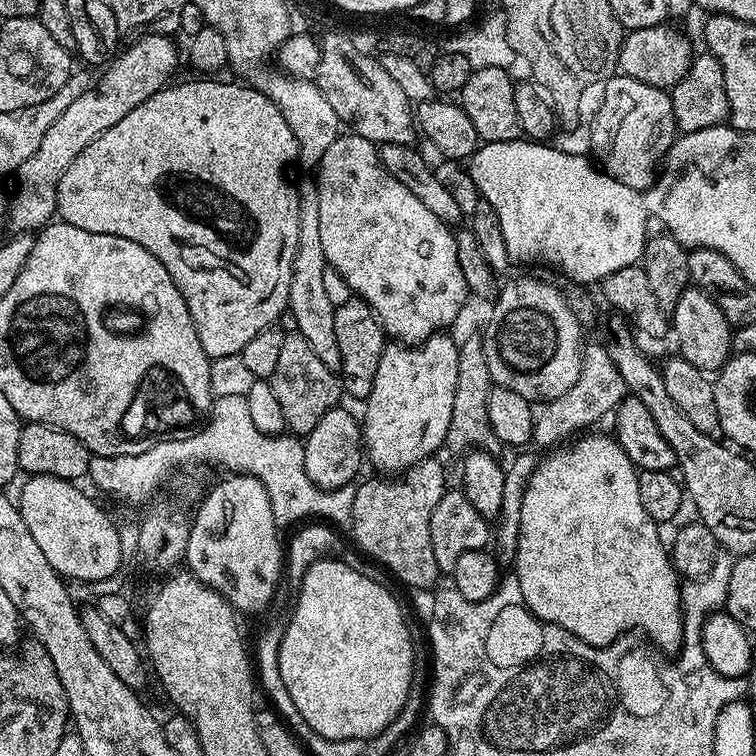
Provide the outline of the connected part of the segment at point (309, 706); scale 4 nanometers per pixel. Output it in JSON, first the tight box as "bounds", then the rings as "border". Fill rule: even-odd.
{"bounds":[278,560,414,740],"border":[[[316,560],[309,566],[307,573],[299,577],[300,601],[292,608],[292,624],[285,623],[283,625],[283,640],[281,650],[278,652],[278,670],[282,670],[282,678],[286,682],[287,692],[298,706],[298,710],[302,712],[302,717],[308,720],[310,730],[331,740],[345,740],[346,738],[365,740],[386,730],[386,726],[390,726],[390,722],[394,722],[396,714],[402,710],[404,697],[407,696],[414,679],[412,636],[410,633],[404,632],[404,612],[402,609],[396,608],[395,594],[388,592],[386,585],[376,583],[380,582],[374,582],[373,577],[359,575],[353,568],[348,568],[344,560]]]}

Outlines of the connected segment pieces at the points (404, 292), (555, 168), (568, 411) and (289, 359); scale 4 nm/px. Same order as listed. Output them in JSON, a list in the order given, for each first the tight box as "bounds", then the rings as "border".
[{"bounds":[314,134,470,345],"border":[[[355,134],[337,136],[336,141],[330,146],[330,150],[326,150],[326,154],[322,154],[320,166],[315,169],[314,176],[316,176],[314,177],[314,183],[318,194],[318,234],[322,237],[322,250],[328,259],[328,267],[334,270],[336,276],[346,278],[347,291],[362,298],[372,307],[380,325],[393,341],[410,345],[420,344],[426,338],[448,330],[448,327],[459,318],[464,303],[470,300],[468,283],[462,274],[462,266],[458,266],[455,231],[443,220],[440,220],[438,214],[432,213],[418,197],[410,194],[410,190],[406,186],[402,186],[402,182],[398,182],[398,178],[394,178],[394,174],[386,171],[380,161],[377,145],[361,136]]]},{"bounds":[466,138,630,286],"border":[[[527,138],[484,142],[467,161],[466,169],[480,198],[498,214],[509,261],[520,264],[556,264],[576,286],[599,285],[630,264],[628,252],[628,196],[630,190],[591,159],[551,148],[551,143]]]},{"bounds":[531,343,625,450],"border":[[[603,343],[592,344],[589,348],[587,345],[580,357],[578,382],[574,382],[574,386],[570,386],[570,390],[566,394],[562,394],[562,398],[547,401],[541,407],[544,409],[541,412],[539,409],[535,413],[536,421],[534,422],[531,443],[537,444],[537,446],[535,445],[537,449],[548,450],[585,430],[591,429],[588,427],[598,423],[603,416],[611,417],[619,404],[624,401],[625,395],[624,383],[610,358],[607,347]]]},{"bounds":[270,334,342,438],"border":[[[299,334],[285,335],[270,383],[274,398],[278,398],[278,406],[282,406],[282,418],[287,431],[300,438],[307,436],[310,430],[314,430],[314,426],[318,426],[318,422],[322,422],[322,414],[326,414],[326,410],[341,403],[342,385],[339,375],[328,368],[326,362],[314,354],[314,350],[310,350],[310,342],[306,342],[306,338]]]}]

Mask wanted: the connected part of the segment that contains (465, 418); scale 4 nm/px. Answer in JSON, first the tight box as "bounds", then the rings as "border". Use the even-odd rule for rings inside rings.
{"bounds":[446,339,501,454],"border":[[[483,339],[459,341],[458,382],[454,390],[454,406],[450,410],[450,430],[446,441],[447,451],[467,453],[469,450],[483,450],[493,454],[501,451],[500,439],[490,426],[490,414],[486,414],[488,399],[494,387],[490,366],[486,366]]]}

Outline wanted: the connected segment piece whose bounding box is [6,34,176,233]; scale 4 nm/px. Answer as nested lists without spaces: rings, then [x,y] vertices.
[[[153,34],[133,39],[131,41],[133,44],[124,53],[121,51],[119,54],[113,55],[110,63],[103,69],[105,72],[101,74],[100,81],[97,84],[95,81],[78,98],[74,98],[74,102],[70,102],[70,106],[66,106],[66,110],[62,110],[62,115],[55,120],[54,126],[50,126],[50,130],[46,130],[46,134],[42,134],[42,146],[38,146],[38,150],[34,150],[34,154],[30,154],[30,158],[26,158],[26,162],[22,162],[20,169],[14,173],[16,197],[14,195],[11,197],[6,217],[6,223],[12,227],[13,233],[39,230],[49,223],[57,215],[58,182],[62,178],[62,174],[66,174],[70,162],[74,162],[74,158],[78,158],[78,154],[82,154],[82,150],[86,146],[90,146],[90,142],[94,142],[94,138],[98,138],[106,130],[110,130],[110,126],[114,126],[114,122],[122,122],[122,118],[126,118],[126,114],[130,114],[130,110],[134,110],[134,106],[146,102],[146,98],[150,98],[155,92],[161,92],[173,79],[171,76],[172,71],[176,68],[176,44],[172,40],[175,39],[168,34]]]

